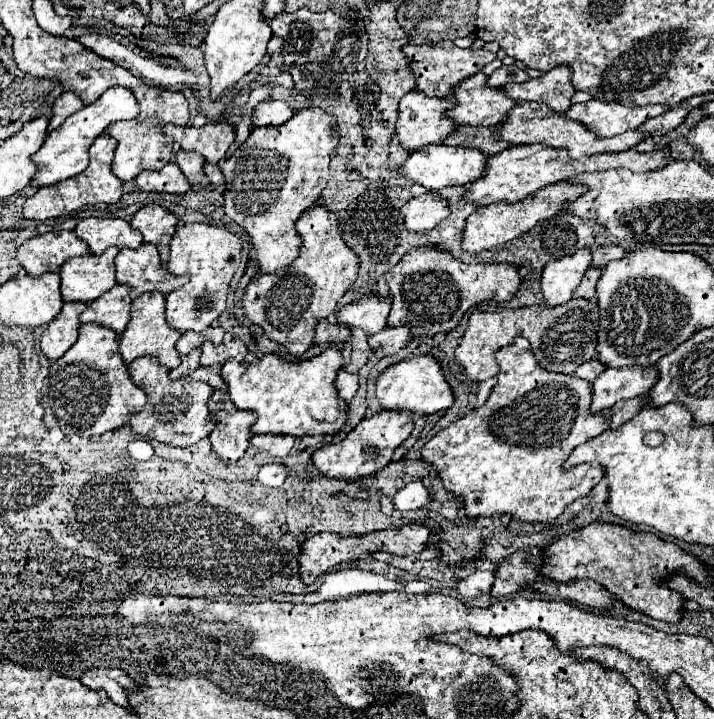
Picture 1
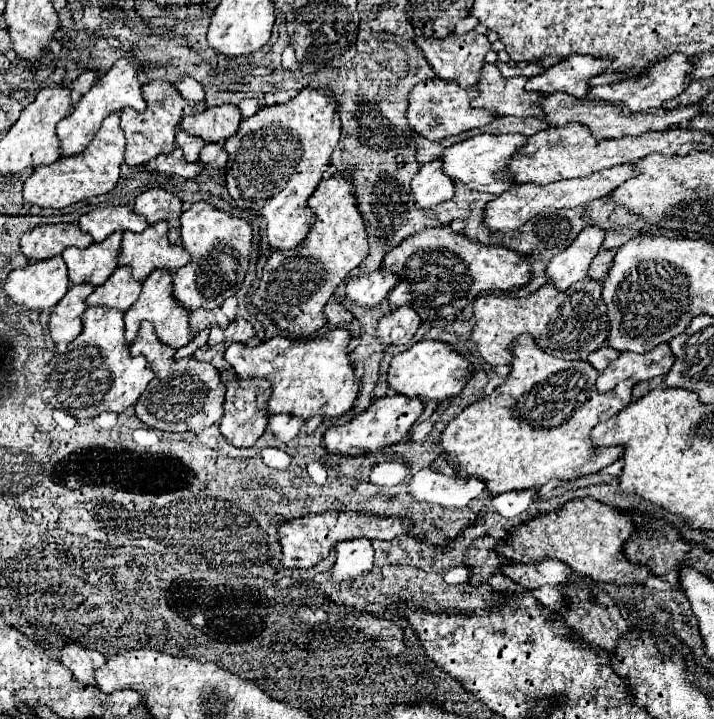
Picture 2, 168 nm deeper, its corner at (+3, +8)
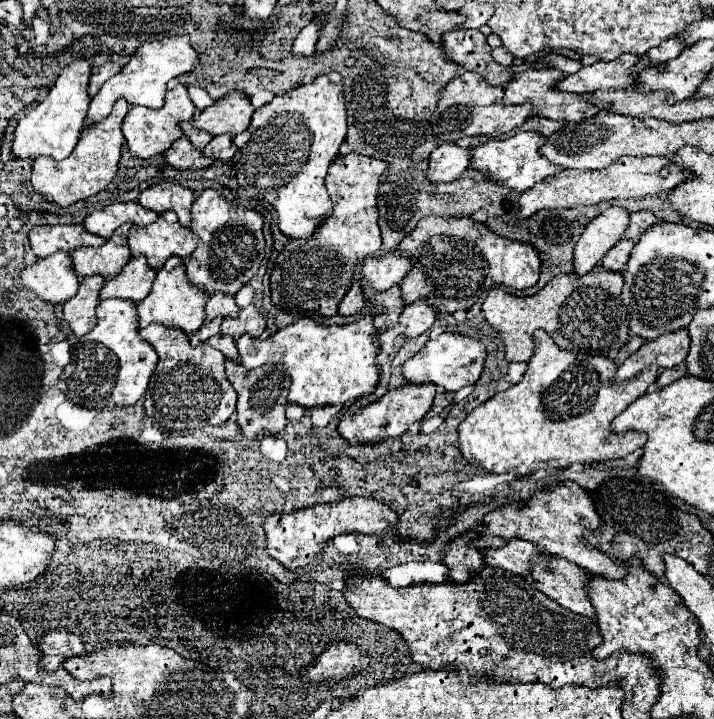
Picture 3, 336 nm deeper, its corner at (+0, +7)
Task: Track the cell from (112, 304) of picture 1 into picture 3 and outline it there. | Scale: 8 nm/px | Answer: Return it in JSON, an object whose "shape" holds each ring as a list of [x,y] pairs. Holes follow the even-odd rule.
{"shape":[[[143,256],[133,258],[129,262],[129,266],[123,268],[117,276],[105,280],[105,286],[101,290],[101,300],[125,298],[125,300],[139,302],[151,292],[151,284],[153,284],[155,276],[157,276],[157,272],[153,268],[149,268],[149,264]]]}

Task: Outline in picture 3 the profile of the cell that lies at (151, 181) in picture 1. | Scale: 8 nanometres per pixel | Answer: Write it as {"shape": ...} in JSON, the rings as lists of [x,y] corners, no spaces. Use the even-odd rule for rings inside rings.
{"shape":[[[183,136],[171,144],[171,148],[165,152],[165,160],[167,160],[167,164],[171,164],[177,170],[199,170],[199,168],[207,168],[215,162],[213,158],[207,158],[201,150],[193,148],[193,144],[189,142],[187,136]]]}

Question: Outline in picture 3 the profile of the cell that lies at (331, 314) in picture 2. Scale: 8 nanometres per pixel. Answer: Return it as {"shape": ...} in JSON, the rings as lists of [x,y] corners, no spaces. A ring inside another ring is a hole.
{"shape":[[[355,282],[351,286],[351,290],[345,294],[343,302],[339,304],[339,314],[341,316],[355,316],[363,310],[365,306],[365,298],[363,298],[363,288],[361,288],[361,282]]]}

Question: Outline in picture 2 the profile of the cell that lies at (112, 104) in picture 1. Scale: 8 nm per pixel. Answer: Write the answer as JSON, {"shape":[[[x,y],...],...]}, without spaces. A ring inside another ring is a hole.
{"shape":[[[126,57],[116,61],[116,65],[106,75],[102,75],[86,95],[82,95],[82,99],[78,101],[74,111],[56,125],[56,133],[58,133],[58,139],[60,139],[60,157],[78,155],[80,151],[84,151],[84,147],[88,147],[88,143],[92,141],[92,137],[100,129],[100,123],[110,113],[116,113],[124,107],[132,107],[134,111],[142,113],[146,109],[146,101],[142,97],[140,87],[142,87],[142,81],[138,77],[136,65]]]}

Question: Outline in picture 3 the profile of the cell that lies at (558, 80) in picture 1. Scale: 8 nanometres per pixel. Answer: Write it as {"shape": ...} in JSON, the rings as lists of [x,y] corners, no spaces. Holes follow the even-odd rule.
{"shape":[[[623,54],[613,62],[597,62],[591,66],[583,66],[577,74],[571,74],[565,80],[561,80],[557,88],[575,94],[587,94],[609,88],[631,88],[633,84],[637,84],[639,74],[635,74],[633,68],[641,58],[643,56]]]}

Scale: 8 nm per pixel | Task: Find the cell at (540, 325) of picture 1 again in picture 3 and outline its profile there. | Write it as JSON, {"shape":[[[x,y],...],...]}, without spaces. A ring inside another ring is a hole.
{"shape":[[[597,264],[585,276],[573,272],[559,274],[533,296],[515,296],[493,288],[483,302],[483,312],[485,320],[505,340],[505,358],[509,362],[527,362],[533,356],[535,330],[549,332],[561,348],[615,358],[619,348],[629,340],[627,308],[621,302],[623,284],[621,272],[609,272]]]}

